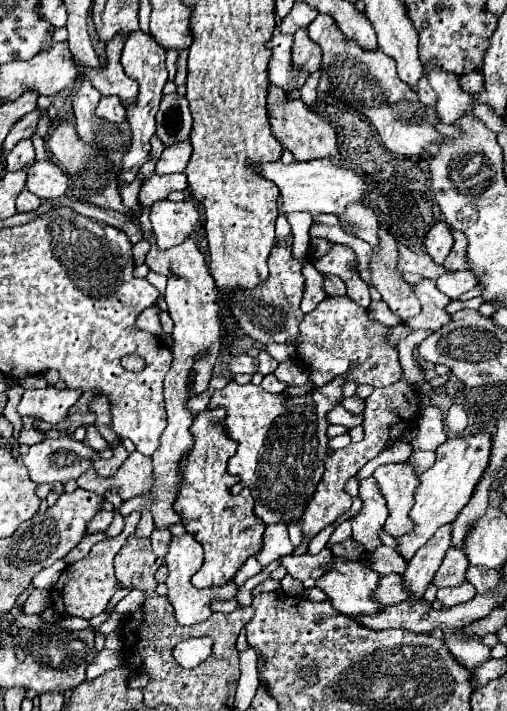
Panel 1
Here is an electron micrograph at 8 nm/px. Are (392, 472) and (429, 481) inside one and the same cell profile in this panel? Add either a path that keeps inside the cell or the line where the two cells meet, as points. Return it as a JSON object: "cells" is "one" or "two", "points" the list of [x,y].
{"cells":"two","points":[[396,538],[414,529],[414,521],[411,521],[410,512],[414,505],[415,489],[417,489],[419,484],[418,476]]}

